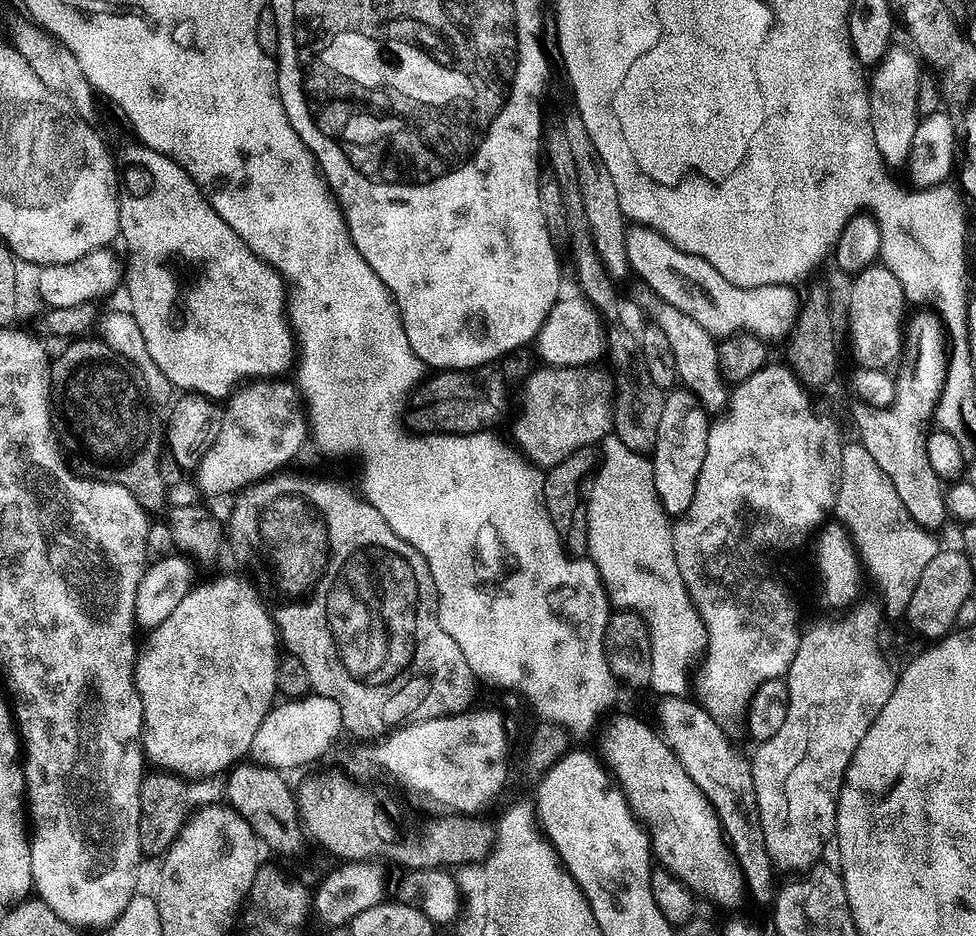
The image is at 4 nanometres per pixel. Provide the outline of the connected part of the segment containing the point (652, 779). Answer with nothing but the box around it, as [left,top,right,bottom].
[603,716,744,904]

